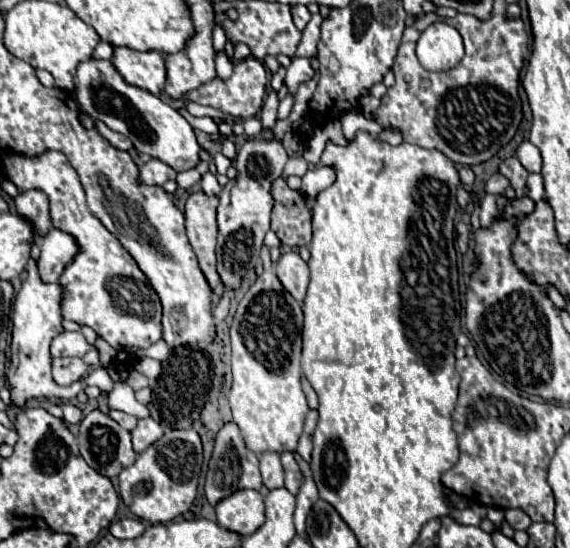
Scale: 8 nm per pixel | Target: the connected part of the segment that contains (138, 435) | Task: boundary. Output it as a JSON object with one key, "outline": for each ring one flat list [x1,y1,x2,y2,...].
{"outline":[[151,417,147,419,141,419,137,423,137,427,131,431,131,437,133,437,133,449,137,453,145,451,151,443,155,443,159,437,163,435,163,429,159,423,155,423]]}

